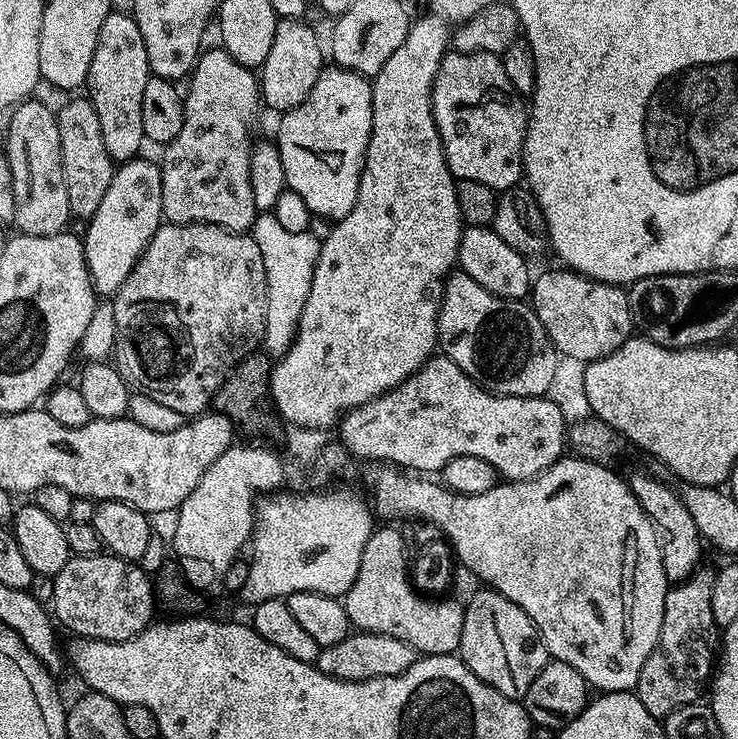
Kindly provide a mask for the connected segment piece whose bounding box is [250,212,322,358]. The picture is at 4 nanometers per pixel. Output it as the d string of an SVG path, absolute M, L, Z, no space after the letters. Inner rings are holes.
M261 212L252 223L250 234L262 250L262 262L266 266L266 330L262 341L263 347L273 357L279 358L288 351L296 336L296 327L306 298L310 294L310 282L314 278L314 266L322 243L321 237L311 231L293 234L287 231L273 216L272 212Z

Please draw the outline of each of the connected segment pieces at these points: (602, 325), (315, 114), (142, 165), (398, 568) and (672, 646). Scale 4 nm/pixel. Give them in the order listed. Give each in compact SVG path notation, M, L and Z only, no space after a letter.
M571 270L559 271L537 275L533 279L530 289L532 309L538 314L538 322L542 322L542 326L548 337L552 339L552 345L556 347L557 353L561 357L569 356L587 362L608 356L614 350L618 350L618 346L622 346L634 334L627 291L619 284L603 284Z
M325 67L318 82L314 82L306 102L283 113L279 120L280 129L276 132L274 143L282 154L287 189L294 191L306 202L313 217L323 217L329 222L346 218L346 214L354 210L354 202L358 198L360 175L372 133L372 80L345 68Z
M144 159L123 161L113 171L106 195L86 222L85 228L88 229L82 232L92 289L104 298L115 297L164 220L160 166L155 159Z
M377 527L366 542L366 550L362 550L362 562L358 566L358 578L354 578L354 586L345 592L342 603L348 623L353 629L374 634L386 634L390 638L402 638L418 654L426 656L450 656L459 653L462 638L462 618L464 604L446 598L429 598L413 587L410 579L410 560L404 557L404 536L396 528Z
M700 566L680 583L673 583L666 594L666 606L662 614L662 630L658 634L658 642L646 658L642 666L642 674L638 674L638 682L634 694L657 718L669 716L687 704L695 704L705 695L714 672L714 653L718 648L718 625L714 622L714 614L710 614L710 590L714 586L715 571L710 567Z

